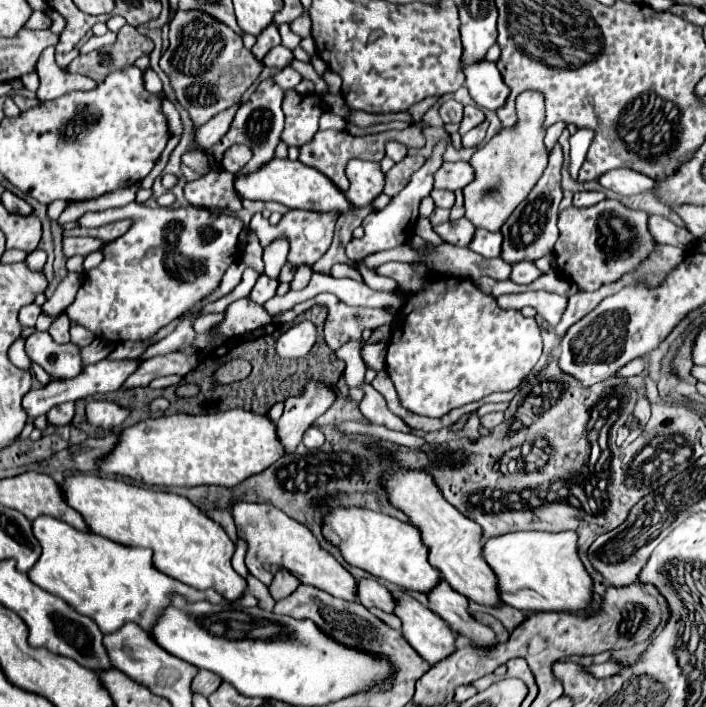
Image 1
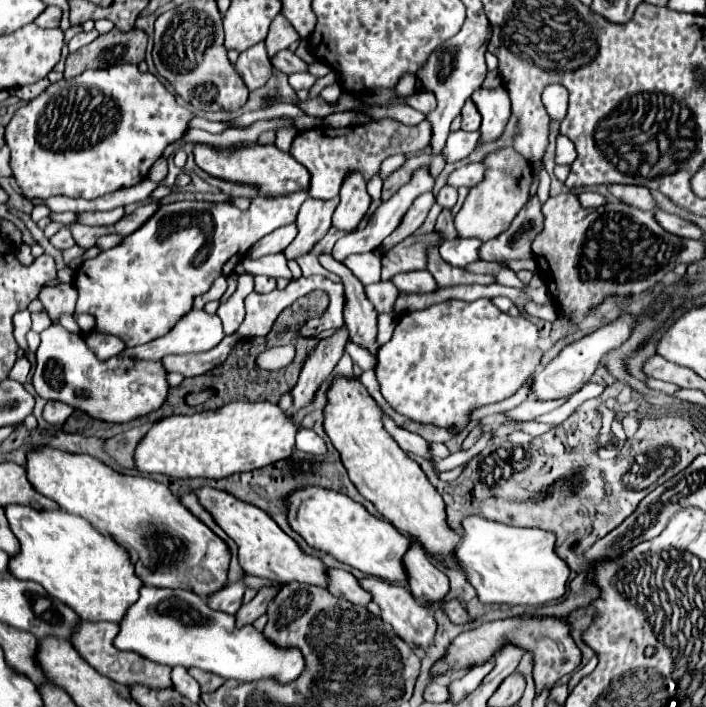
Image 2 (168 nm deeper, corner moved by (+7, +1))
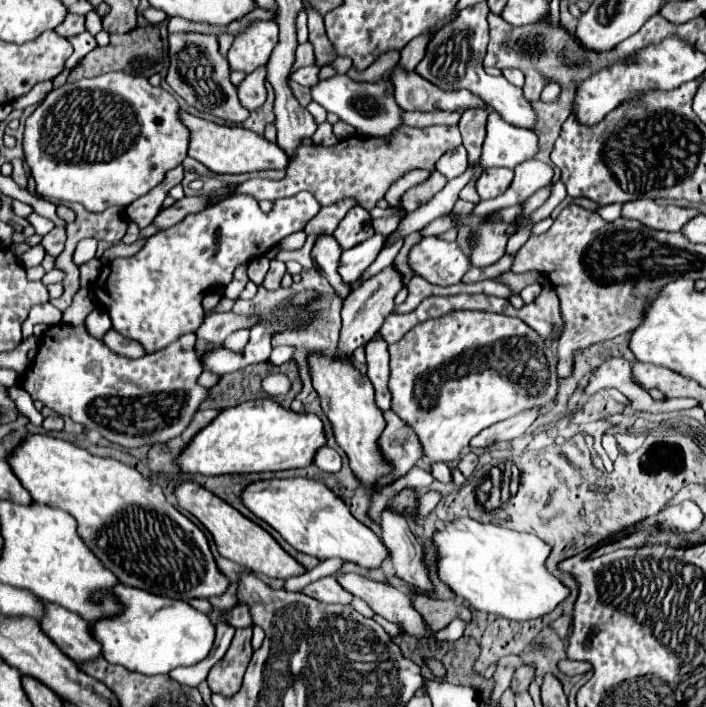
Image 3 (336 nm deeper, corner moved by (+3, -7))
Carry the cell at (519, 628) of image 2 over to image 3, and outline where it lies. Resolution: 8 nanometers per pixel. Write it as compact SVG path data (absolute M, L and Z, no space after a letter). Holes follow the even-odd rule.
M563 659L563 661L559 661L559 669L561 669L565 675L573 677L573 675L587 673L587 671L589 671L589 663L585 663L585 661L571 661L571 659Z

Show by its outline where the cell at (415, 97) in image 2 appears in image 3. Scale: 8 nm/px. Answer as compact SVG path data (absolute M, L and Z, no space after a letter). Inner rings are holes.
M393 69L393 85L397 93L397 105L405 111L455 111L459 107L487 107L481 99L469 91L441 91L433 87L427 79L417 73L405 73L403 69Z

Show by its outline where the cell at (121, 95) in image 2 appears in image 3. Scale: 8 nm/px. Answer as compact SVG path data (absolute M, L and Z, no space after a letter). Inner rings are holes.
M105 73L53 89L25 121L23 153L41 197L81 203L87 211L101 213L109 207L127 207L159 185L165 173L187 157L191 133L181 121L177 99L161 87L149 85L145 77Z

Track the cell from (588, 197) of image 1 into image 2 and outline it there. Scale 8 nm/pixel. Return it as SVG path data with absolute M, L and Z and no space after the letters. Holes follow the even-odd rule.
M581 193L579 201L581 201L583 207L601 207L601 205L607 203L605 197L599 195L599 193Z

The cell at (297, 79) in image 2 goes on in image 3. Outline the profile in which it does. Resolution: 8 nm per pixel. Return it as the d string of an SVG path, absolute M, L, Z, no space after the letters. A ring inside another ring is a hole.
M335 75L327 81L319 81L311 89L313 101L317 101L323 109L329 113L339 115L341 121L349 123L351 127L357 129L357 133L365 137L389 137L389 133L401 125L401 107L397 107L395 99L385 97L385 87L383 83L365 83L365 81L353 81L347 75ZM371 99L373 107L365 109L365 101Z

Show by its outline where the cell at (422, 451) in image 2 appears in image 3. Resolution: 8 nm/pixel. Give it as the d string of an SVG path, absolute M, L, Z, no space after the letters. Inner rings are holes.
M429 463L429 469L431 469L431 475L441 481L441 483L447 483L451 481L451 471L447 467L447 463Z

